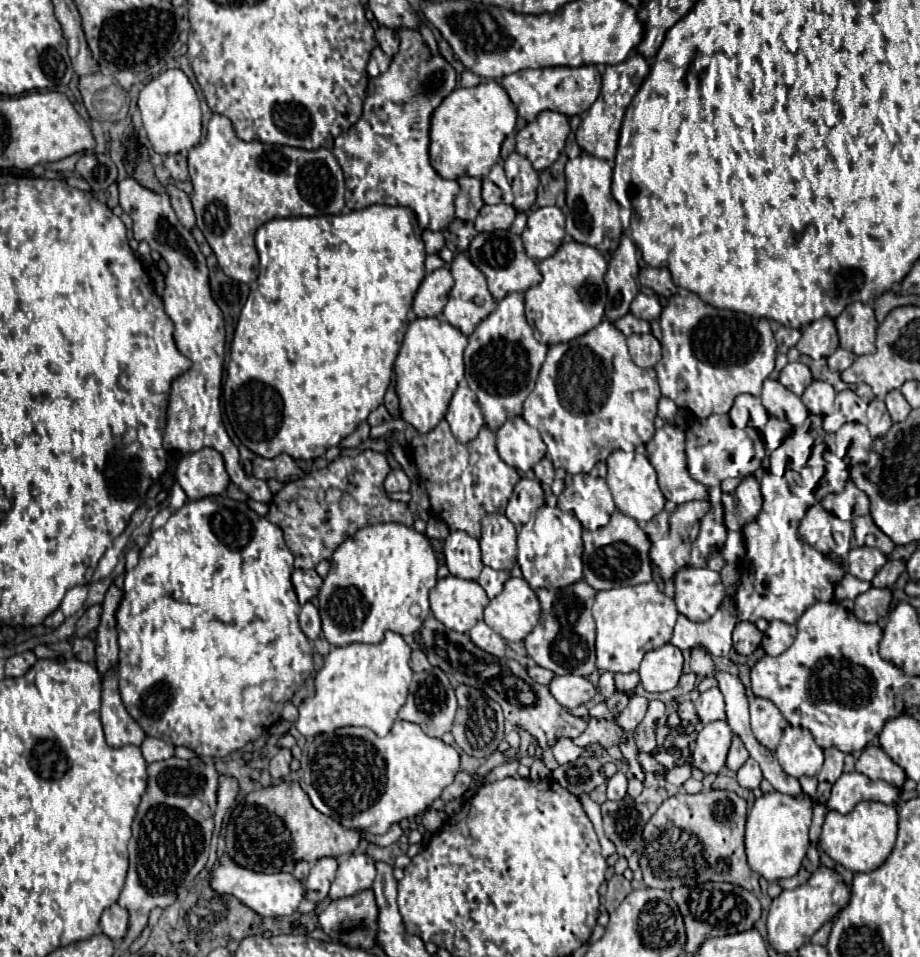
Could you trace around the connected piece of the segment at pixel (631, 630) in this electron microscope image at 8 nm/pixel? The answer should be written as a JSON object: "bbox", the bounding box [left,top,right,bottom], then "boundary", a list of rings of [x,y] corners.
{"bbox":[593,581,679,673],"boundary":[[[649,581],[635,587],[599,591],[593,605],[593,617],[597,623],[597,669],[633,673],[639,669],[647,651],[659,649],[671,641],[679,613],[673,599],[659,591],[655,581]]]}

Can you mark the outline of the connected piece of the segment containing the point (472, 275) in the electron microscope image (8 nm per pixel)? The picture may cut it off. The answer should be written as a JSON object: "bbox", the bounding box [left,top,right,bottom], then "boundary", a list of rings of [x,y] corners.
{"bbox":[443,253,495,335],"boundary":[[[467,253],[455,255],[451,263],[451,275],[455,285],[449,293],[443,317],[469,335],[479,321],[483,321],[495,309],[495,299],[487,289],[485,275],[469,261]]]}

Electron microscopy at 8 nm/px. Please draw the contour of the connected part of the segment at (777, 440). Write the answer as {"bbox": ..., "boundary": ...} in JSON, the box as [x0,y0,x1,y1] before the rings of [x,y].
{"bbox":[761,417,791,451],"boundary":[[[769,417],[767,425],[761,429],[765,449],[767,451],[775,451],[781,445],[781,441],[787,437],[789,431],[791,431],[791,425],[787,421],[779,421],[775,417]]]}

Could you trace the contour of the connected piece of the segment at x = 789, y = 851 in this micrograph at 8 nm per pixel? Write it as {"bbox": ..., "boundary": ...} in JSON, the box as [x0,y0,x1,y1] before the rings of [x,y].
{"bbox":[745,791,813,881],"boundary":[[[773,791],[757,797],[747,813],[745,825],[745,849],[749,867],[767,881],[795,877],[809,849],[807,833],[811,819],[813,819],[813,799],[807,793],[785,795]]]}

